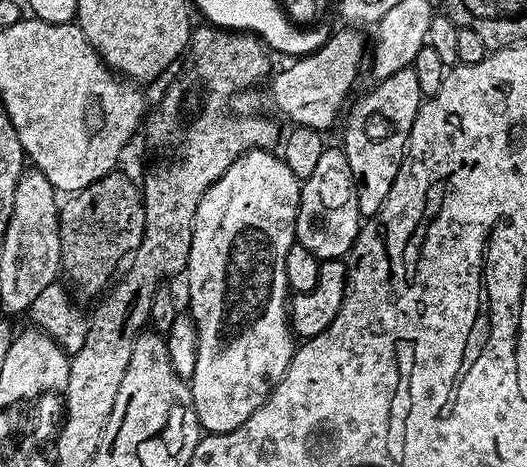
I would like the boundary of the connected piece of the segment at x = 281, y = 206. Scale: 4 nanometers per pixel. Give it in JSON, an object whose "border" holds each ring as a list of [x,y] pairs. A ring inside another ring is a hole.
{"border":[[[274,150],[246,151],[241,158],[233,161],[233,165],[229,165],[229,169],[225,169],[225,173],[209,188],[205,197],[201,197],[201,205],[197,205],[195,228],[193,228],[193,237],[191,238],[191,252],[187,258],[185,276],[187,275],[187,295],[191,298],[189,314],[194,319],[196,329],[196,367],[194,375],[189,380],[189,386],[191,388],[191,398],[195,404],[195,412],[204,432],[231,431],[236,425],[244,423],[267,400],[269,392],[274,389],[275,384],[281,381],[283,368],[287,367],[291,360],[293,328],[290,318],[285,317],[283,255],[296,242],[295,218],[298,215],[300,186],[301,180],[294,175],[286,161]]]}

